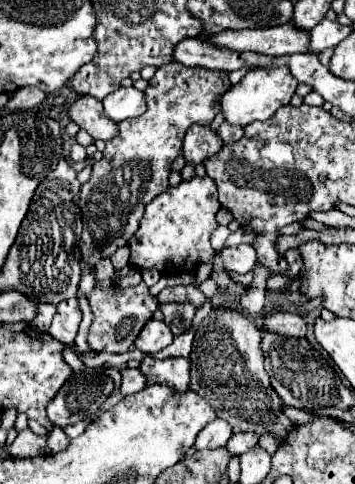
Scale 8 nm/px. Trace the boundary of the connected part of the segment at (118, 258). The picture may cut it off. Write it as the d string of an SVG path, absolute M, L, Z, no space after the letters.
M126 245L126 247L118 249L118 253L114 253L114 255L110 257L110 261L112 261L114 269L122 269L122 267L128 265L128 257L130 257L130 249L128 249L128 245Z

